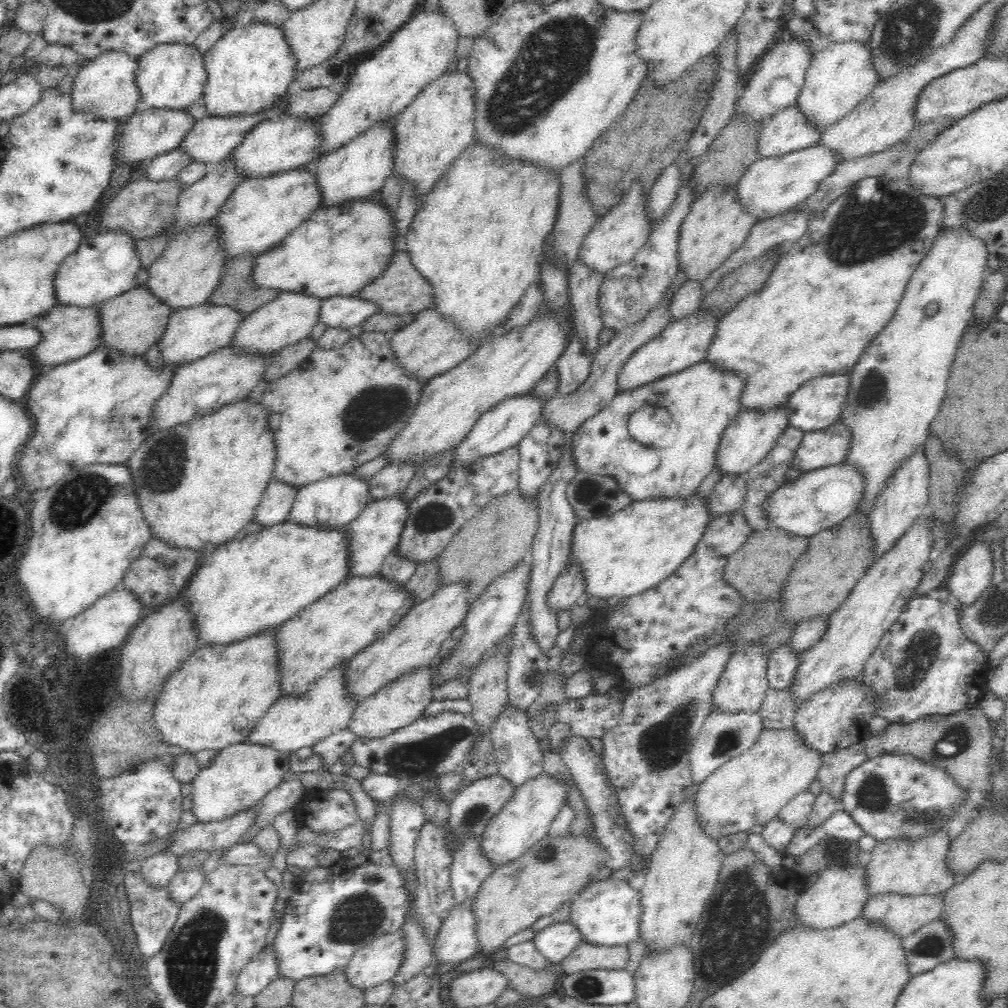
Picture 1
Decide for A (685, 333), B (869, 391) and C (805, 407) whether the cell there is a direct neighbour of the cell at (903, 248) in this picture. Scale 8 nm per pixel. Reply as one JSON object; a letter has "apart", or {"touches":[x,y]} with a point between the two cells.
{"A":{"touches":[713,338]},"B":{"touches":[899,301]},"C":{"touches":[813,377]}}

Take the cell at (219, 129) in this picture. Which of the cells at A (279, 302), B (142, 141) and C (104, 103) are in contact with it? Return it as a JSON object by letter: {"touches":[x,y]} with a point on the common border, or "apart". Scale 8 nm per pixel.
{"A":"apart","B":{"touches":[187,133]},"C":"apart"}

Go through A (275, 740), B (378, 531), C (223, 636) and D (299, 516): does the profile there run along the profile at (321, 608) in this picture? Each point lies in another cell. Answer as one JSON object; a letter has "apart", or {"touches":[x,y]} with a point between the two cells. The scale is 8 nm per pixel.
{"A":{"touches":[313,679]},"B":{"touches":[363,574]},"C":{"touches":[314,600]},"D":"apart"}

